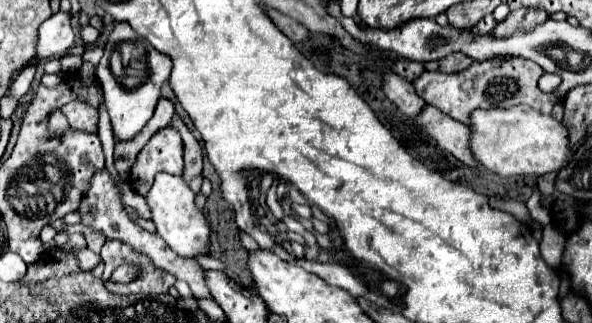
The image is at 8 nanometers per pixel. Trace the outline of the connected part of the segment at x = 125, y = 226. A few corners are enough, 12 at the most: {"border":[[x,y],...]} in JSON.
{"border":[[91,176],[81,224],[149,256],[155,268],[207,298],[203,268],[143,230],[121,200],[125,180]]}

